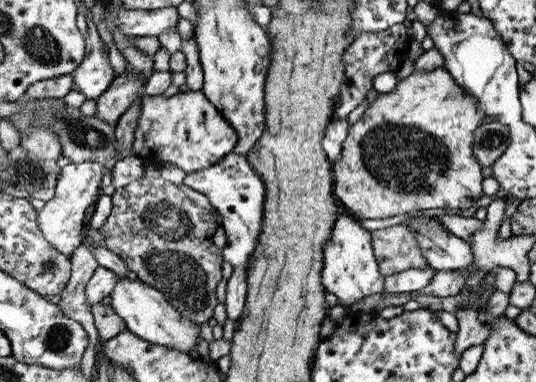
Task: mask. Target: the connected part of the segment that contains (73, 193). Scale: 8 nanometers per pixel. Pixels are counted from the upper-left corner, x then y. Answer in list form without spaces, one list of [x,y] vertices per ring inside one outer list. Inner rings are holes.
[[[100,162],[84,164],[68,164],[62,167],[58,183],[56,184],[56,195],[46,202],[44,208],[37,213],[37,222],[44,232],[46,241],[53,245],[58,253],[72,259],[72,251],[80,247],[83,241],[82,232],[86,223],[86,209],[99,199],[102,195],[101,182],[104,166]]]

